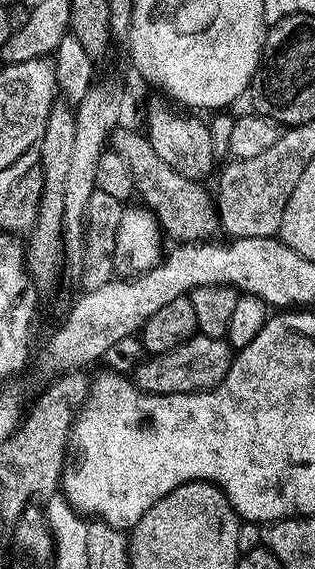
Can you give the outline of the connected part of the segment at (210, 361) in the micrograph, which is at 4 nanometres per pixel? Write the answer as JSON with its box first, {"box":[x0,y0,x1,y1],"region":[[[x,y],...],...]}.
{"box":[131,335,235,395],"region":[[[194,335],[171,351],[146,356],[146,361],[131,373],[131,380],[144,393],[155,395],[204,393],[217,388],[217,384],[227,375],[234,356],[235,350],[226,338]]]}

